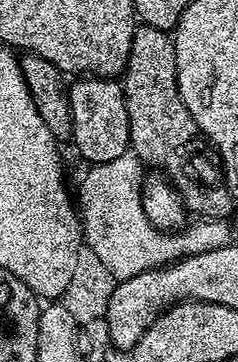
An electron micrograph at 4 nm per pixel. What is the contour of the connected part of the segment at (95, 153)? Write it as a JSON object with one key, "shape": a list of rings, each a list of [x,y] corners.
{"shape":[[[79,77],[79,79],[70,84],[70,97],[71,97],[71,105],[72,105],[72,135],[71,139],[73,140],[73,144],[75,143],[75,147],[79,150],[79,155],[83,159],[88,159],[86,162],[88,164],[94,165],[96,163],[104,163],[105,161],[114,161],[116,157],[121,157],[129,150],[131,145],[131,134],[129,133],[129,113],[125,109],[125,101],[123,100],[123,88],[120,86],[118,82],[114,78],[111,77]]]}

